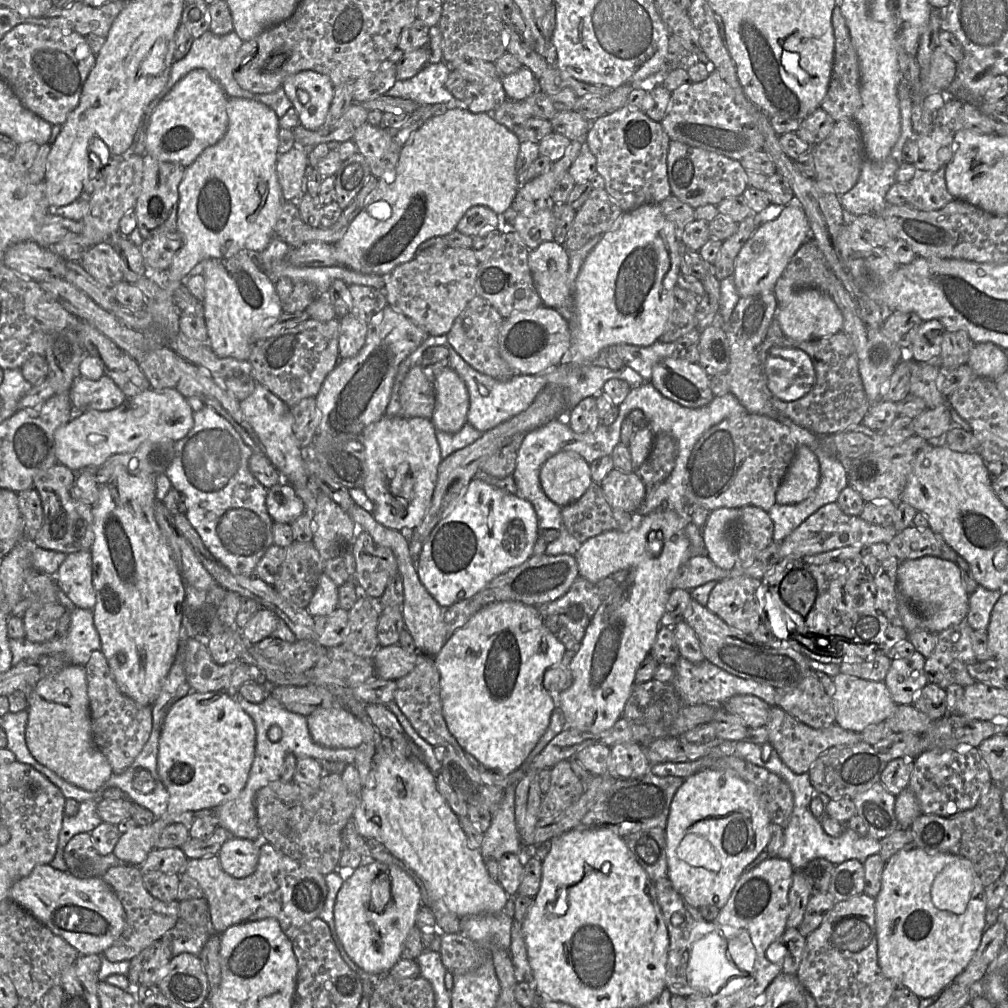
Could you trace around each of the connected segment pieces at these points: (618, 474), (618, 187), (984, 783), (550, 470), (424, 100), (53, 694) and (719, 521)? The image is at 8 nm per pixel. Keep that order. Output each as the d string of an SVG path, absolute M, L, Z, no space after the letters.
M613 468L600 484L604 496L608 503L616 509L628 513L635 513L646 496L646 487L637 472L624 473L616 468Z
M628 105L590 123L586 142L596 158L597 173L604 179L607 193L623 212L645 204L660 204L672 194L667 168L670 141L661 122Z
M960 745L955 749L926 750L914 759L909 788L922 814L950 817L975 807L993 780L978 748Z
M561 451L542 465L540 483L549 499L563 508L580 499L589 488L590 464L576 452Z
M444 61L429 63L414 77L397 80L387 94L411 99L420 106L451 102L456 98L446 88L449 72Z
M67 665L60 672L42 678L29 697L26 744L32 756L65 781L87 791L99 790L112 775L106 756L95 745L91 732L91 714L87 675L82 665Z
M734 508L714 510L710 512L703 529L705 555L723 570L731 570L738 564L732 534L738 513L739 509Z

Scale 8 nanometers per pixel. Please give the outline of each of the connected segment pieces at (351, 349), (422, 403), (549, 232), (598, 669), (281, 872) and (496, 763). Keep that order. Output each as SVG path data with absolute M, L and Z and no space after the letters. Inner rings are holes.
M352 314L339 318L338 348L343 359L356 356L362 349L367 335L367 322Z
M421 365L412 367L399 389L401 416L431 419L435 406L435 390L432 376Z
M538 200L532 213L511 212L512 230L529 250L544 242L554 241L555 218L550 200Z
M658 508L640 516L636 525L628 531L610 530L591 537L581 544L575 554L579 576L597 583L618 571L626 571L627 578L599 606L580 648L570 664L573 682L560 695L560 709L565 718L565 729L573 728L584 732L600 733L610 729L621 717L628 698L635 685L635 674L644 659L650 655L655 643L661 618L670 597L672 583L682 566L690 559L690 542L686 535L687 520L675 511ZM656 530L662 533L662 548L658 556L650 552L650 542L659 541Z
M268 842L259 844L257 868L248 877L234 878L227 874L221 868L217 855L188 860L184 874L194 879L204 893L210 911L212 929L219 936L233 925L271 918L277 920L283 933L293 940L304 925L319 918L328 894L324 875L286 856Z
M504 601L485 606L474 614L474 616L463 627L452 633L441 651L433 658L433 660L440 674L443 717L449 732L455 737L462 749L466 753L474 756L480 764L492 770L497 770L503 775L509 775L517 770L526 761L527 757L549 726L555 704L551 695L551 688L547 688L544 685L544 674L550 668L559 667L565 652L566 648L564 644L562 644L557 639L556 635L550 632L545 626L544 619L538 612L537 607L521 602Z

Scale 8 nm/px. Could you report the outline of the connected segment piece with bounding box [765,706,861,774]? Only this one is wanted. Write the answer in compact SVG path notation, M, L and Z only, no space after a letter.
M778 706L770 708L768 722L768 743L777 751L783 763L794 773L807 773L814 761L832 747L856 744L861 741L861 734L833 724L824 729L814 729L800 722Z

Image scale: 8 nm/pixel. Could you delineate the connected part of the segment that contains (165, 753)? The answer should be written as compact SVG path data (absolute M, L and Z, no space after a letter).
M190 691L170 708L160 734L158 774L169 792L167 811L173 815L217 806L235 799L244 789L255 756L256 729L253 719L225 691Z

